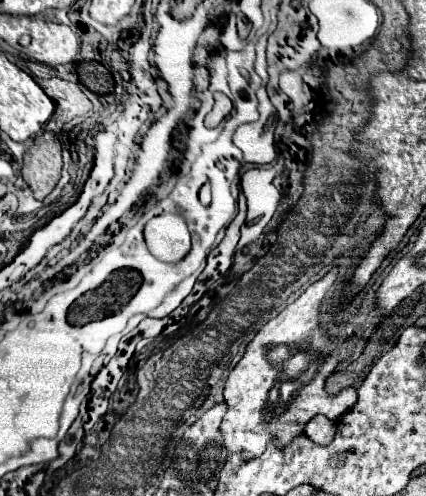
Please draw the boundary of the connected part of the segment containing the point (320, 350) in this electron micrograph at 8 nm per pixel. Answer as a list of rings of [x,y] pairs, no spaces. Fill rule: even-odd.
[[[330,271],[326,277],[322,277],[320,281],[312,283],[292,305],[288,305],[280,315],[276,315],[272,321],[268,321],[258,333],[256,337],[248,343],[246,347],[246,353],[244,357],[240,359],[240,363],[232,369],[232,373],[228,375],[226,379],[226,385],[224,385],[224,401],[228,405],[228,411],[220,423],[220,431],[222,431],[222,437],[224,437],[224,447],[228,451],[228,455],[232,453],[242,453],[244,459],[254,459],[258,455],[262,455],[262,451],[266,449],[266,443],[270,439],[274,439],[274,443],[282,449],[286,445],[290,445],[290,441],[302,433],[306,433],[306,423],[316,417],[316,415],[324,415],[328,417],[332,423],[336,423],[346,411],[350,411],[357,402],[357,391],[353,387],[349,387],[349,390],[345,392],[345,396],[341,398],[336,395],[330,395],[324,391],[324,381],[326,377],[336,369],[336,365],[340,361],[344,361],[350,353],[352,353],[352,347],[360,341],[358,335],[354,335],[352,339],[346,339],[344,345],[338,345],[338,341],[330,339],[322,329],[320,329],[320,323],[318,323],[318,311],[320,311],[320,301],[324,299],[328,287],[336,281],[336,271]],[[272,347],[286,347],[290,357],[282,363],[272,363],[268,359],[268,351]]]

